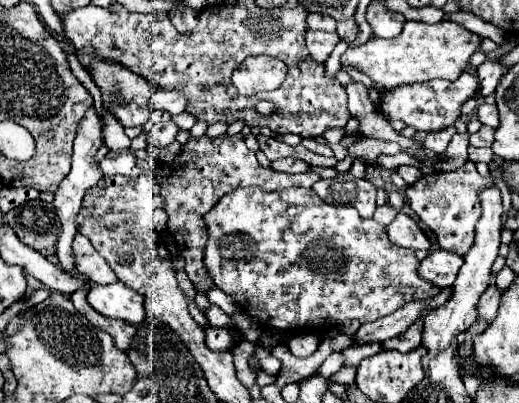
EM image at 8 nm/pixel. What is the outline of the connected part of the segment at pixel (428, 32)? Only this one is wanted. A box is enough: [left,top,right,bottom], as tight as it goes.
[341,20,481,88]

